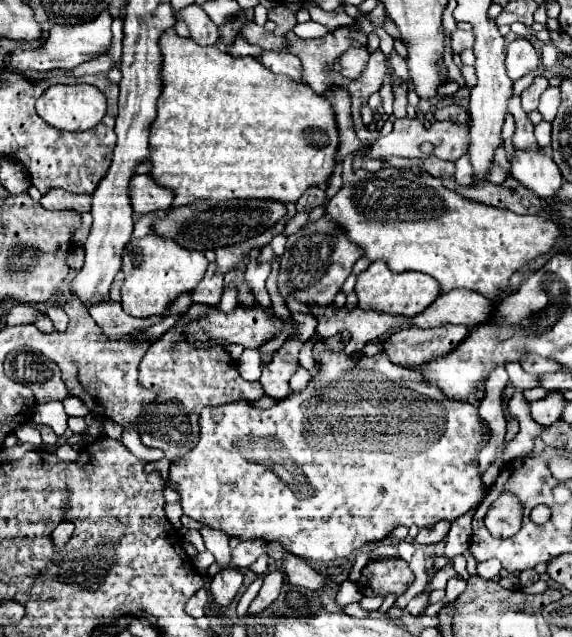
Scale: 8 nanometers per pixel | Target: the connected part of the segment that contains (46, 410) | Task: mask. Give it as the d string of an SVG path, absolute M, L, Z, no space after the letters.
M61 401L37 405L31 417L37 425L49 425L59 437L63 437L63 433L67 429L67 413L65 413Z

